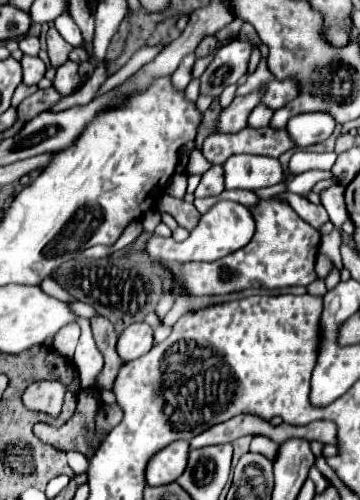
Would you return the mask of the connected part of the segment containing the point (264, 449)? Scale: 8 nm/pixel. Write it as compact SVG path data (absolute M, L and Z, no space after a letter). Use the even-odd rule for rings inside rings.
M256 434L256 436L252 438L250 450L252 450L252 452L254 452L254 450L256 450L256 452L262 452L264 456L270 456L270 460L274 460L276 450L278 450L278 444L276 444L276 442L272 442L270 438L262 436L262 434Z

